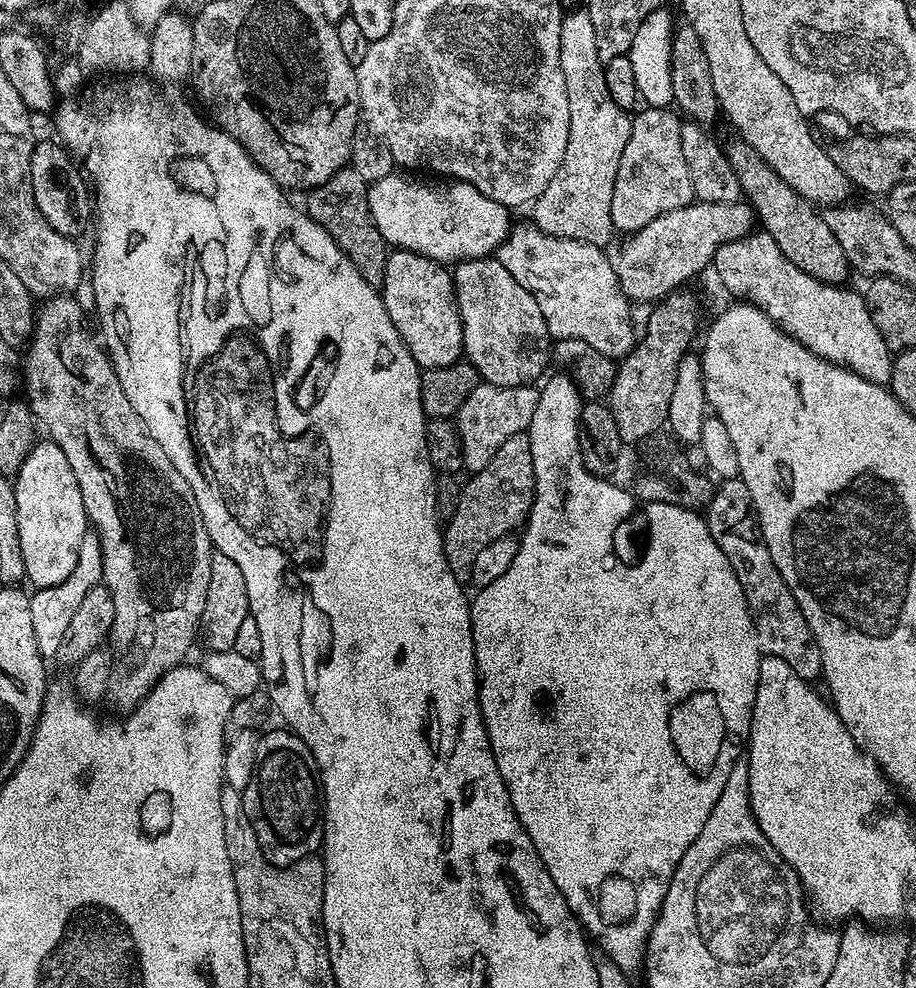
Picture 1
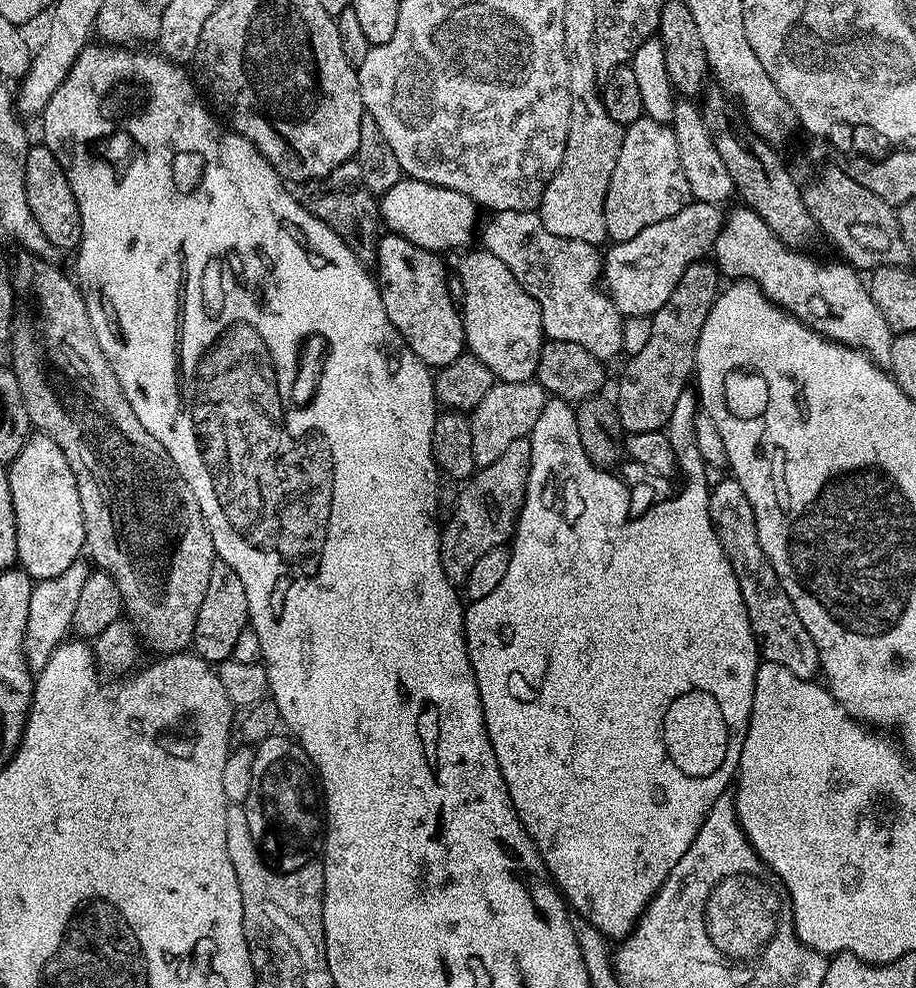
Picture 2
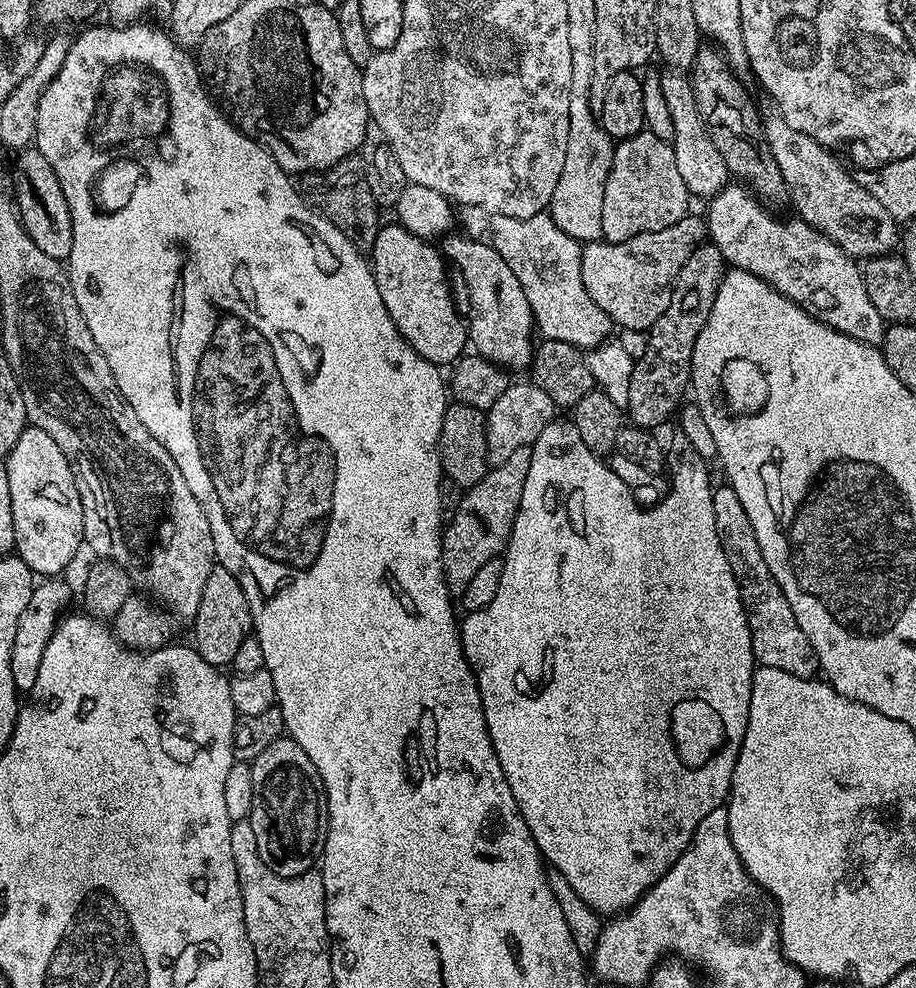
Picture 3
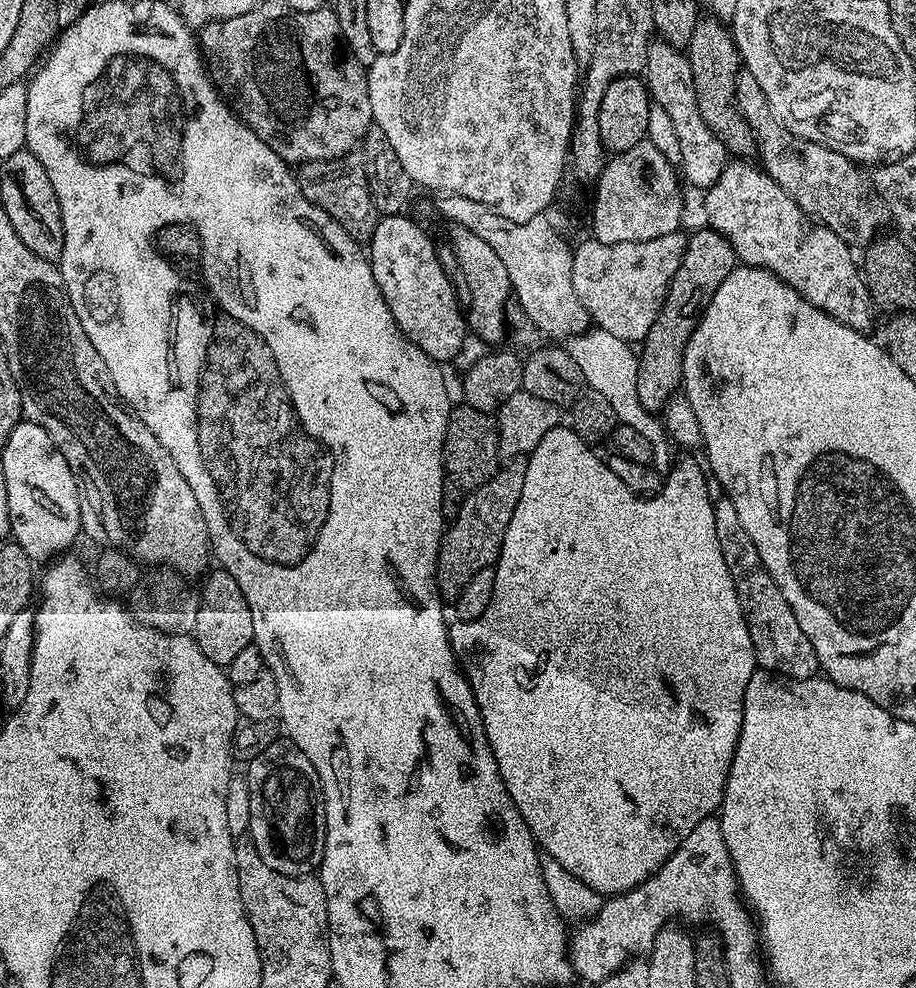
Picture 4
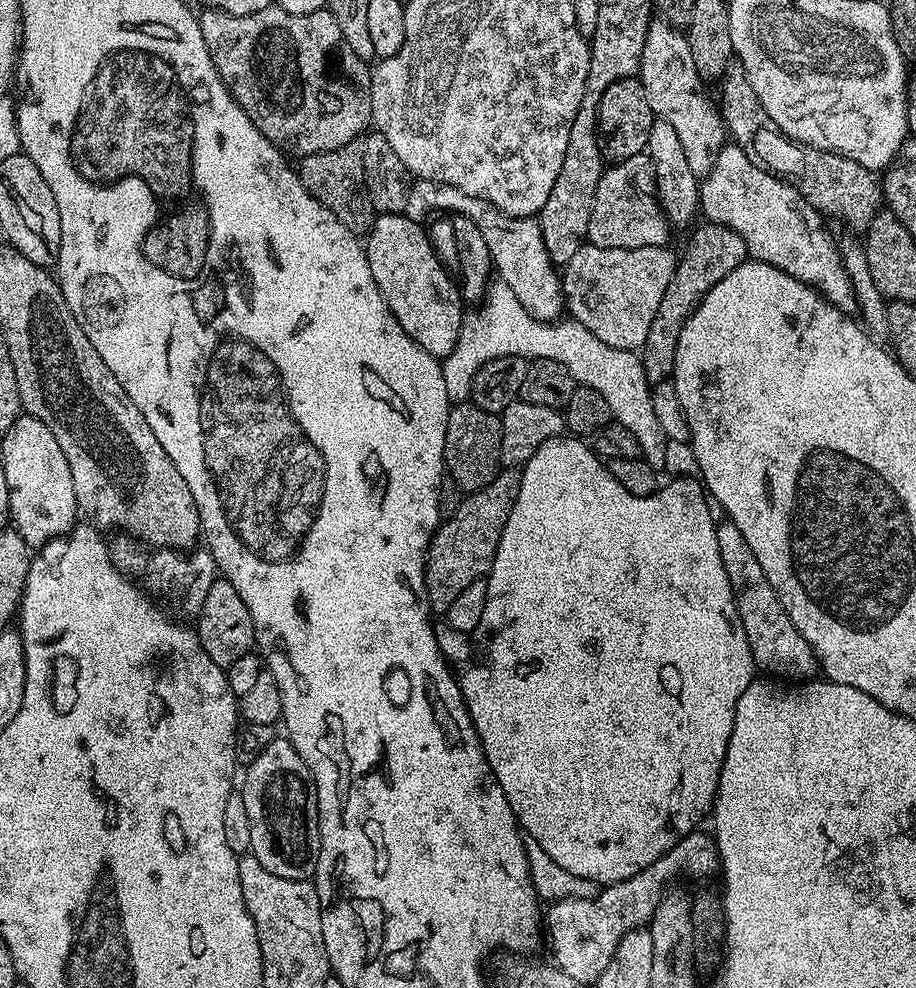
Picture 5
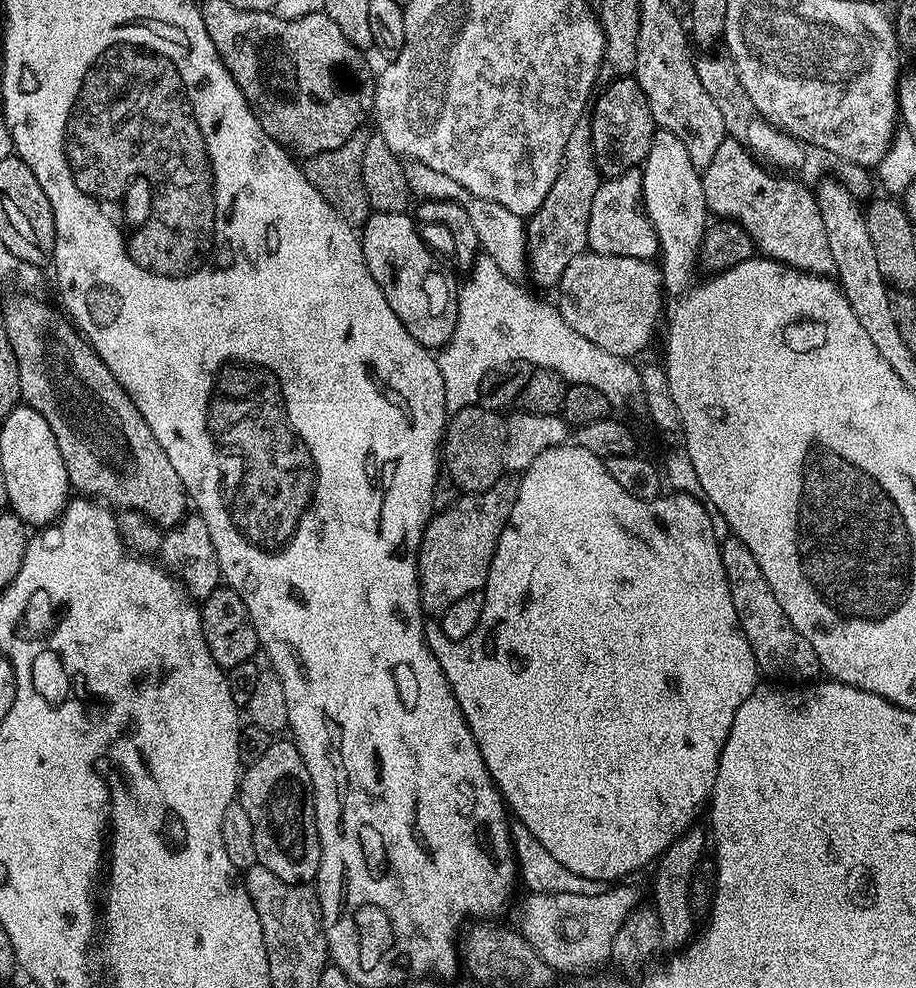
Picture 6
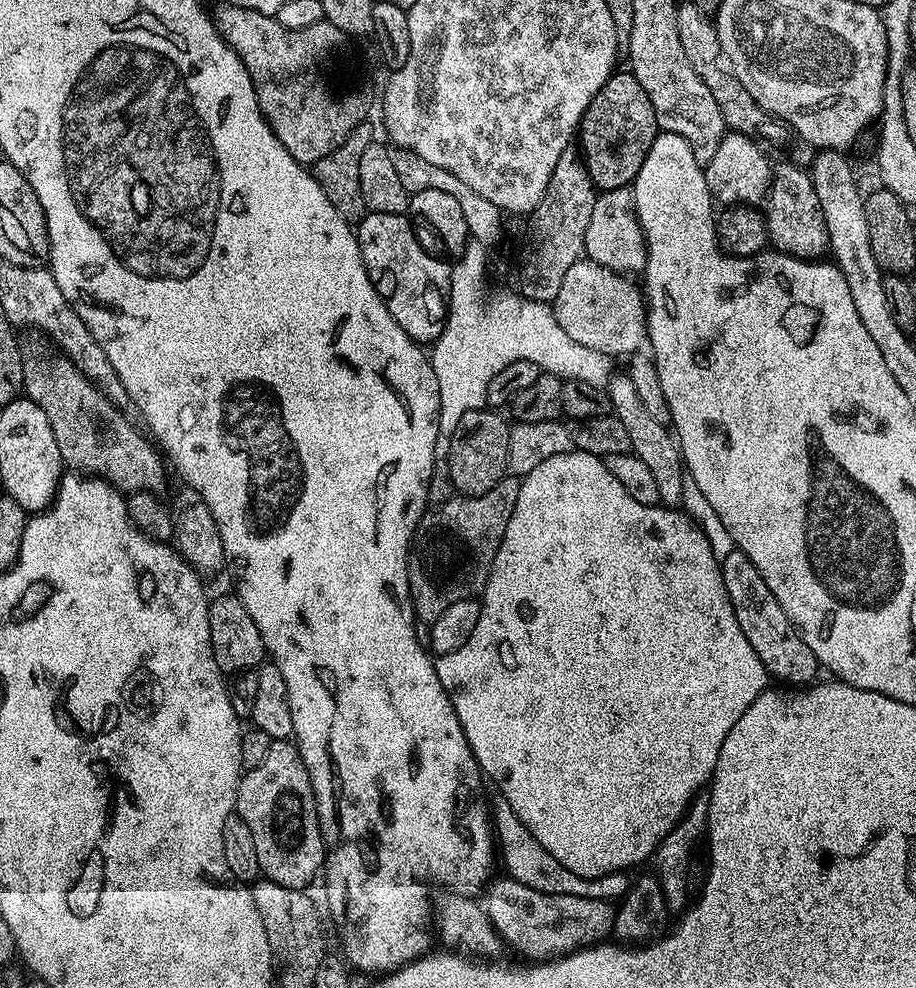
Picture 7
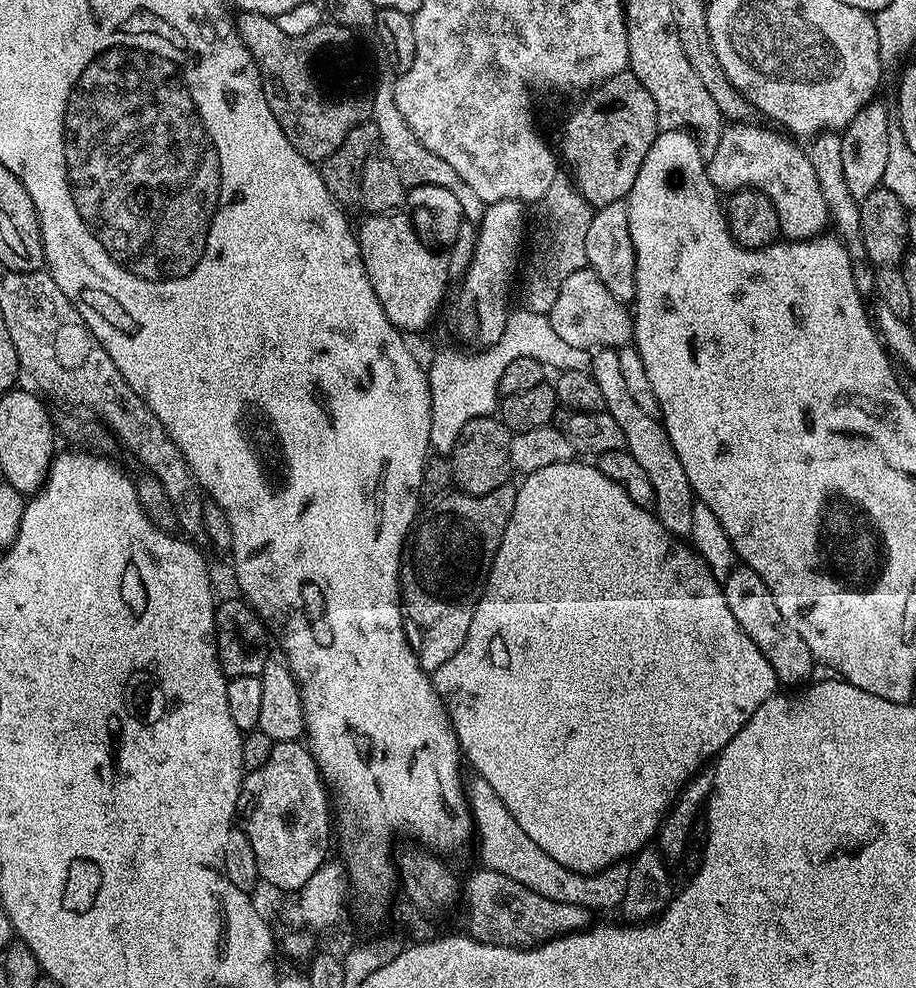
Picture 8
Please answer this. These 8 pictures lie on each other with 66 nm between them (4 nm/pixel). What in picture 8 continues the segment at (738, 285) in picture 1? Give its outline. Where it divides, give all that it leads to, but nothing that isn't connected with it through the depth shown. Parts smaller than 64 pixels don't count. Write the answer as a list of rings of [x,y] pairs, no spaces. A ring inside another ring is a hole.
[[[760,122],[729,123],[718,138],[718,150],[707,157],[708,177],[724,194],[739,188],[757,188],[766,193],[770,202],[774,202],[774,210],[778,210],[781,237],[788,242],[812,240],[830,224],[826,198],[822,198],[822,186],[818,186],[818,174],[814,174],[814,166],[810,166],[807,151],[799,148],[791,135],[767,127],[763,128]]]

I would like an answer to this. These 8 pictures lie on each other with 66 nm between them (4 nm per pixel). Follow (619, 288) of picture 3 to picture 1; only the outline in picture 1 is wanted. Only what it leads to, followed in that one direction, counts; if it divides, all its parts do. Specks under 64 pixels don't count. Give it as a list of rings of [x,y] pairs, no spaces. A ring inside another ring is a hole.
[[[693,202],[678,210],[670,210],[650,226],[631,233],[628,244],[620,248],[620,257],[614,263],[620,289],[629,301],[652,300],[659,302],[677,291],[691,276],[696,276],[711,265],[716,251],[726,242],[747,236],[757,223],[752,205],[747,202]]]

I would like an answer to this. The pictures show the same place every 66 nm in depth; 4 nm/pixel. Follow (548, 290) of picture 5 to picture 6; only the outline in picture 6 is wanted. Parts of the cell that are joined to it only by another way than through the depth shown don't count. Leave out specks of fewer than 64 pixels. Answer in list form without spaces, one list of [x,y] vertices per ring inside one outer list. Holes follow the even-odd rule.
[[[405,159],[404,173],[409,193],[413,197],[420,196],[416,198],[421,201],[445,200],[462,206],[462,210],[466,210],[467,216],[470,217],[475,232],[478,233],[478,242],[483,255],[494,258],[498,270],[502,270],[502,274],[506,274],[511,280],[520,282],[525,279],[528,270],[528,230],[525,217],[515,216],[513,212],[506,210],[506,206],[498,206],[498,202],[486,202],[486,198],[478,198],[478,194],[470,194],[466,186],[458,186],[454,178],[433,170],[423,162]]]

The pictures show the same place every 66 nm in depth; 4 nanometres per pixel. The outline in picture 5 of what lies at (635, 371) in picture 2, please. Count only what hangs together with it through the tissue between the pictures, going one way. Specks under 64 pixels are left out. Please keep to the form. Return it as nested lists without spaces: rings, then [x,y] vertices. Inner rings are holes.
[[[697,223],[691,229],[692,237],[689,238],[684,253],[679,253],[674,278],[670,278],[666,294],[662,294],[662,306],[658,306],[658,314],[654,322],[650,322],[650,334],[646,334],[642,359],[648,379],[652,382],[667,381],[671,377],[678,334],[682,334],[682,326],[693,310],[704,301],[715,284],[722,282],[722,278],[730,274],[730,270],[741,267],[749,259],[746,242],[742,242],[740,235],[735,230],[730,230],[730,226],[703,223]]]

